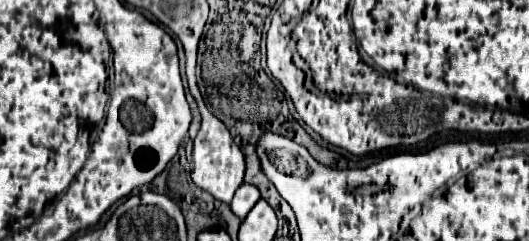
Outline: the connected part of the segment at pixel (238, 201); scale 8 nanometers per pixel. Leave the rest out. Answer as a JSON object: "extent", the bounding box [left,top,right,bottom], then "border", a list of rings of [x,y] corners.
{"extent":[230,182,260,218],"border":[[[244,182],[244,184],[236,190],[230,206],[232,206],[232,212],[234,212],[238,218],[246,218],[246,214],[252,210],[252,206],[254,206],[258,200],[260,200],[260,192],[258,192],[256,188],[252,188],[250,184]]]}

